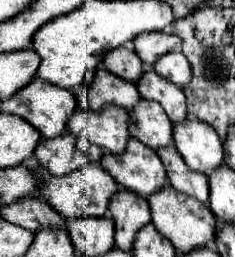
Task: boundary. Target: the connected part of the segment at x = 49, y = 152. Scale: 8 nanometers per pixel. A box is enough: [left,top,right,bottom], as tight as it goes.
[34,132,90,176]

